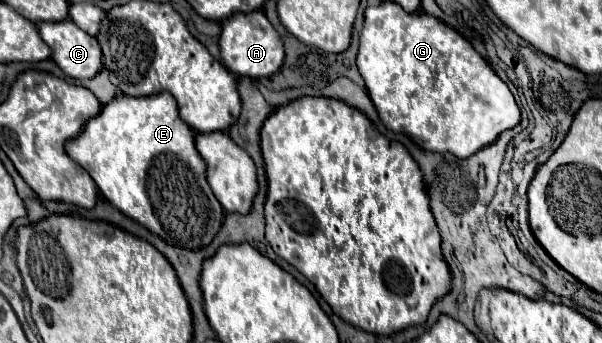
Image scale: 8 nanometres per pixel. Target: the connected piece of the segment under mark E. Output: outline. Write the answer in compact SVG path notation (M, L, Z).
M162 92L146 98L116 96L98 116L88 120L84 130L66 144L66 152L76 160L96 182L100 192L128 218L140 222L150 232L158 234L172 246L198 250L212 242L224 220L224 208L212 194L206 182L206 162L194 146L194 132L180 120L176 100Z

